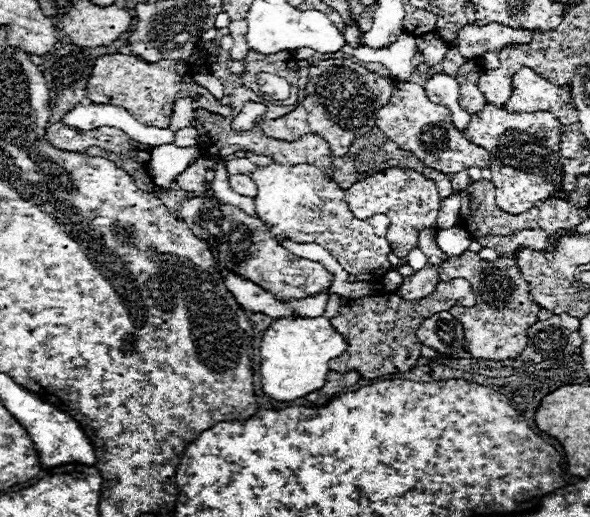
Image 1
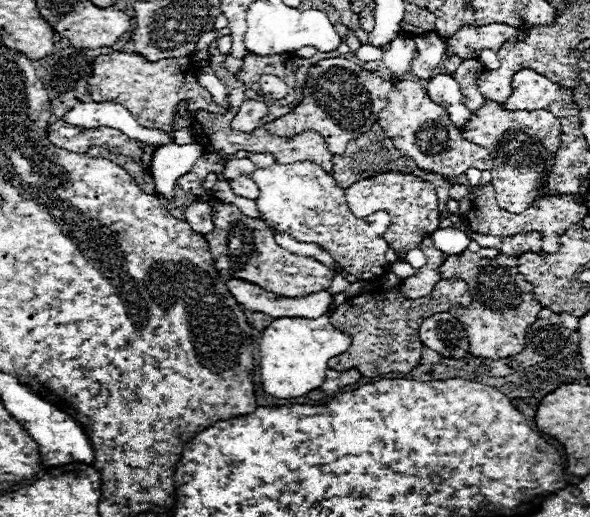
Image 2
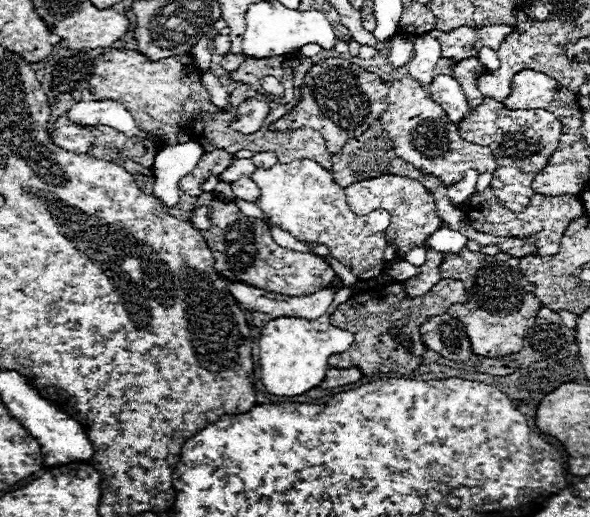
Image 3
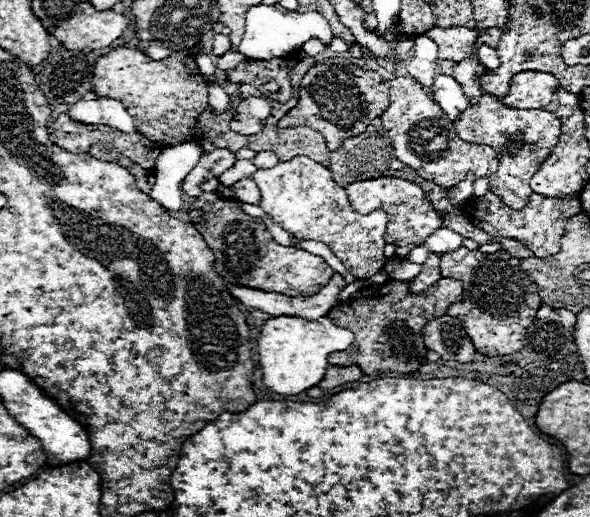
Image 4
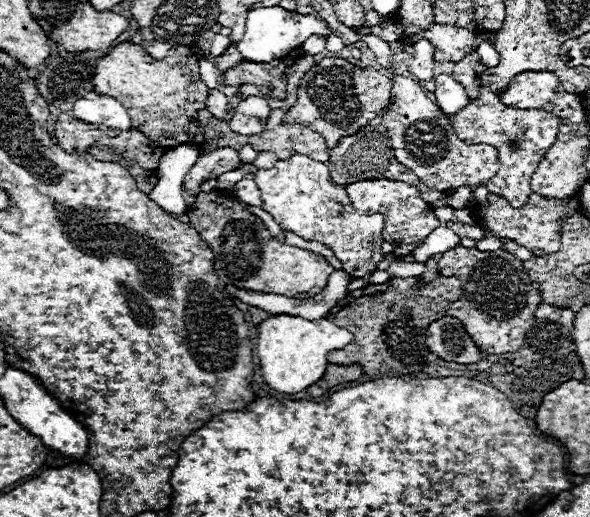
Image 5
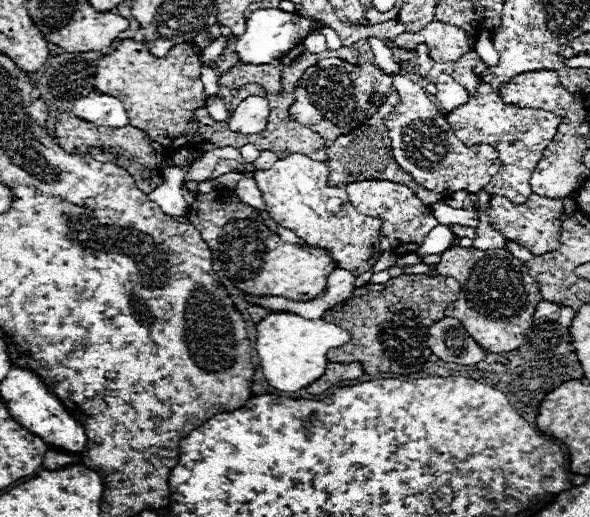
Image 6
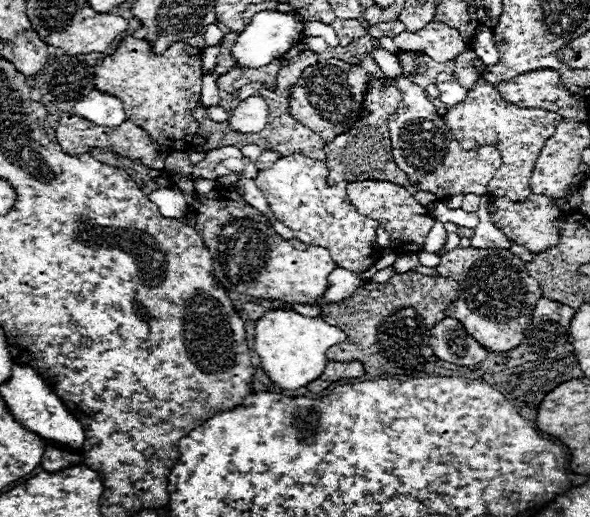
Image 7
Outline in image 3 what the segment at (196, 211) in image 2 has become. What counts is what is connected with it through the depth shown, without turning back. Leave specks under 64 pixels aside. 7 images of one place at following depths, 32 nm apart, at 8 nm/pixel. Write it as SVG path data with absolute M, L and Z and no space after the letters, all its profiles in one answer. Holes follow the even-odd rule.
M196 206L190 210L190 220L192 228L196 230L208 230L210 228L210 218L208 218L208 208L206 206Z

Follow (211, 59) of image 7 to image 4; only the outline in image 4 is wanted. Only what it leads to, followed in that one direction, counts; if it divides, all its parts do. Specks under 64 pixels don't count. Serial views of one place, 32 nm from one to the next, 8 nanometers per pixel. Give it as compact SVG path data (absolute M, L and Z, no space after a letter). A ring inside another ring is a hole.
M216 34L214 36L214 44L212 44L212 54L216 56L222 56L230 50L230 38L224 36L224 34Z

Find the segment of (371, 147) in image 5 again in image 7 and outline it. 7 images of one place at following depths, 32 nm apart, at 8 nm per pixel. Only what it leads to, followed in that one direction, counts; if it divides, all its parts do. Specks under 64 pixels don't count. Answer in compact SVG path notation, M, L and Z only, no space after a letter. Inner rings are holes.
M374 80L374 84L370 84L370 92L366 94L366 112L362 114L362 118L354 124L354 128L350 128L346 134L340 134L334 138L334 142L324 146L326 152L326 162L330 168L330 176L328 182L360 182L360 180L388 180L388 182L396 182L400 186L406 186L410 190L410 194L414 198L418 198L418 202L422 206L428 206L428 202L436 202L438 198L430 192L422 192L416 190L416 186L412 186L412 182L408 180L408 176L396 166L396 162L392 160L392 150L390 150L390 138L388 138L388 126L386 126L386 118L390 114L394 114L396 108L402 106L400 100L400 92L396 90L394 84L390 84L388 88L382 90L382 84L378 80Z

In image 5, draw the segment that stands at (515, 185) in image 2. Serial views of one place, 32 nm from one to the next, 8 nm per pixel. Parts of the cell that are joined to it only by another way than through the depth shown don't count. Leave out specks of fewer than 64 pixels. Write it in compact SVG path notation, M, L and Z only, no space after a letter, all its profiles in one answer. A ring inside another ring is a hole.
M482 86L480 96L470 102L466 108L462 108L452 120L454 132L464 142L488 142L490 146L496 146L498 158L500 158L499 171L487 182L487 190L490 193L502 196L508 200L512 208L520 208L528 202L530 190L530 178L536 172L538 164L542 162L546 150L556 142L560 118L556 118L552 112L546 110L520 110L512 106L504 106L502 100Z

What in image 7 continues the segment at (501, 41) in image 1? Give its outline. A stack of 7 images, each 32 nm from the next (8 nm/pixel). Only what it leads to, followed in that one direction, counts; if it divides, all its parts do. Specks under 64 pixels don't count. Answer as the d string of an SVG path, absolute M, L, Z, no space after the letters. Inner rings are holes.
M430 22L424 30L420 30L420 32L416 32L416 34L412 34L412 32L402 32L402 34L398 34L398 36L394 38L394 44L396 44L396 48L400 48L400 50L420 50L420 48L424 48L424 52L426 52L432 60L436 60L436 62L456 60L456 56L458 56L460 52L464 52L464 50L470 48L470 42L464 40L462 34L460 34L456 28L446 26L446 24L442 24L442 22Z

